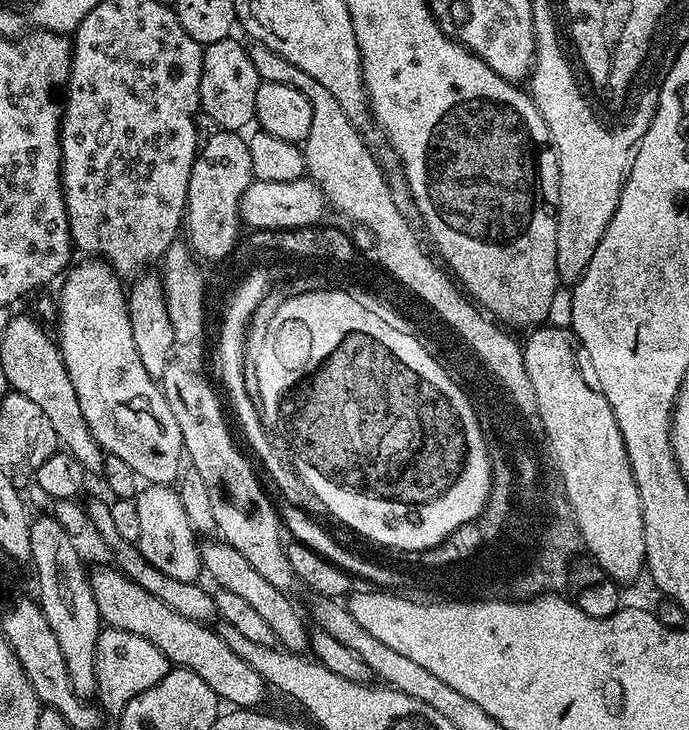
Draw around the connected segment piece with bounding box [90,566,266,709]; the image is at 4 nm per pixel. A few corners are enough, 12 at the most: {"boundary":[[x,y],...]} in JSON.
{"boundary":[[115,567],[96,569],[107,627],[146,638],[221,701],[263,705],[264,679],[215,627],[170,610]]}

